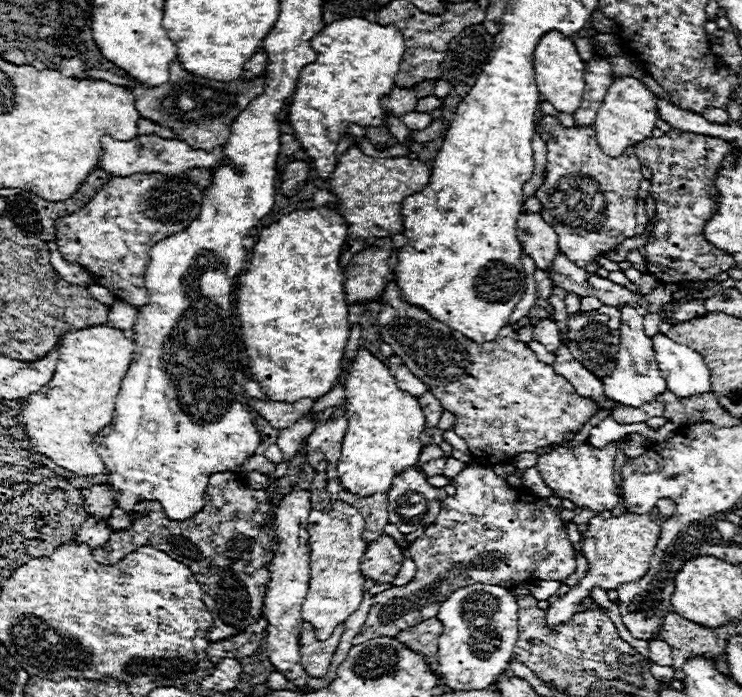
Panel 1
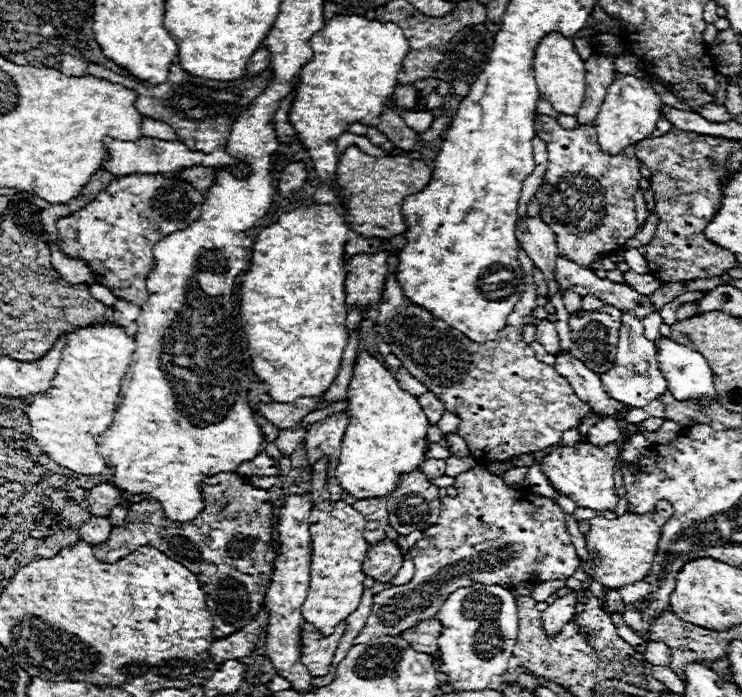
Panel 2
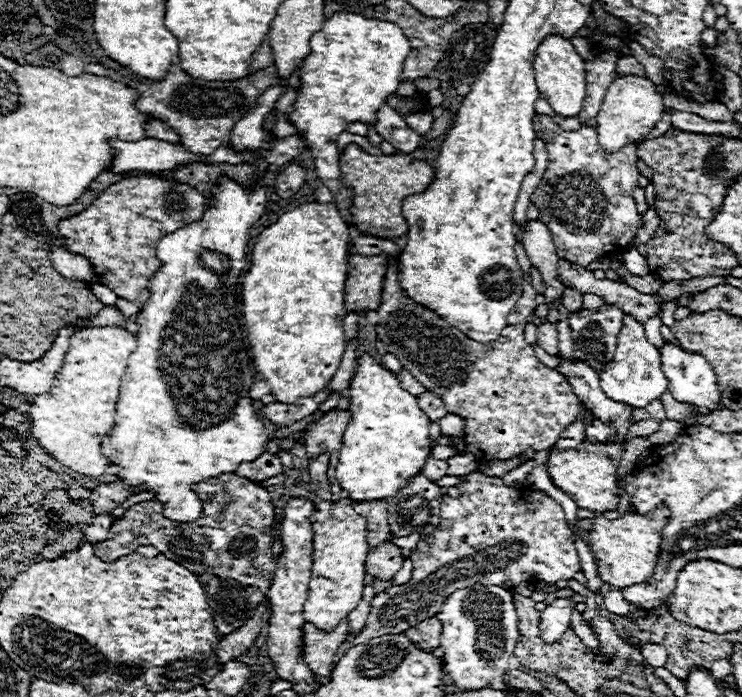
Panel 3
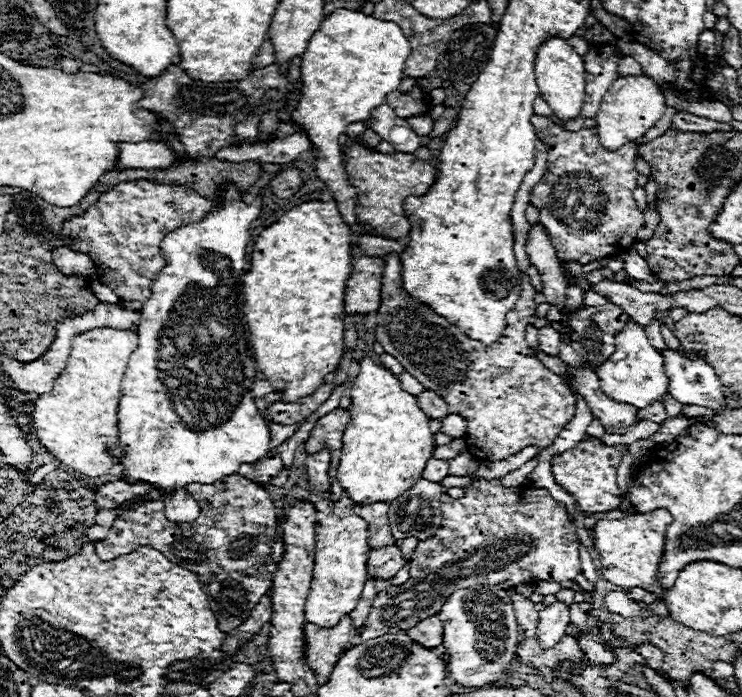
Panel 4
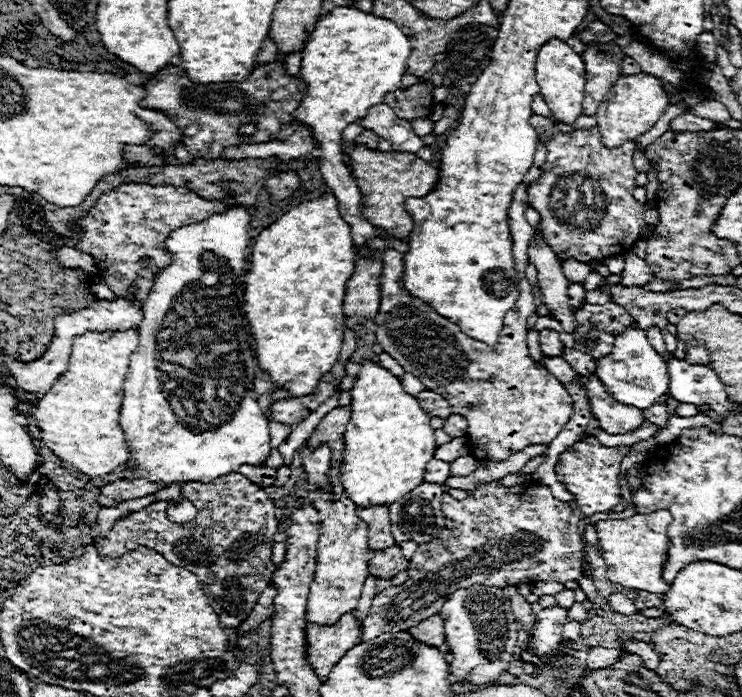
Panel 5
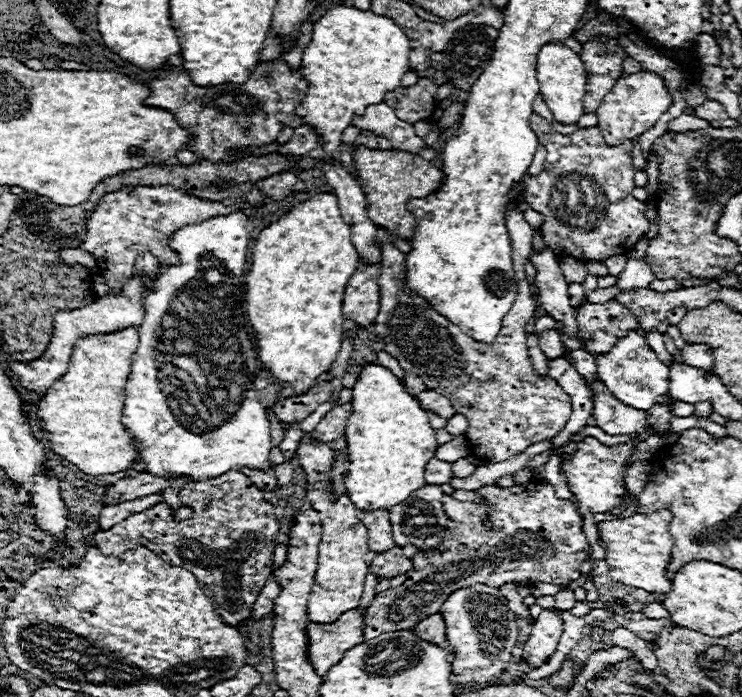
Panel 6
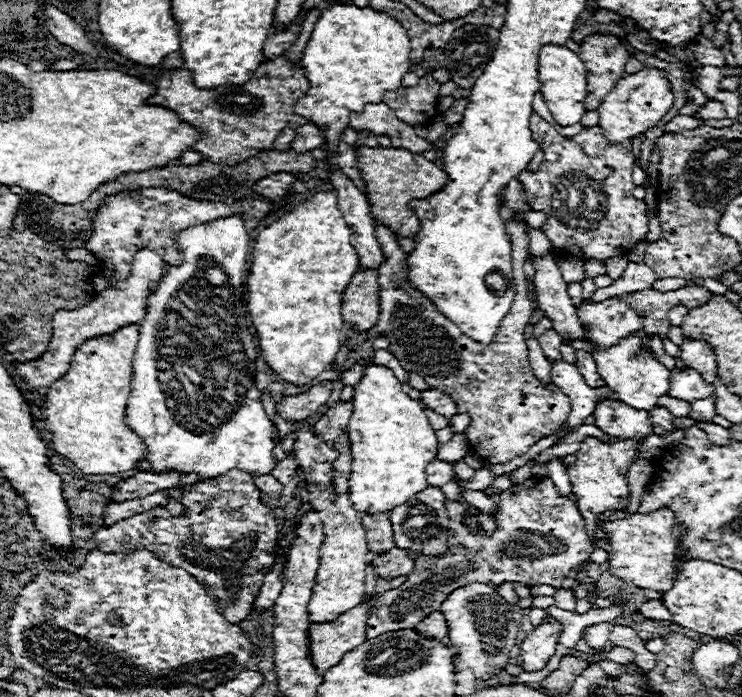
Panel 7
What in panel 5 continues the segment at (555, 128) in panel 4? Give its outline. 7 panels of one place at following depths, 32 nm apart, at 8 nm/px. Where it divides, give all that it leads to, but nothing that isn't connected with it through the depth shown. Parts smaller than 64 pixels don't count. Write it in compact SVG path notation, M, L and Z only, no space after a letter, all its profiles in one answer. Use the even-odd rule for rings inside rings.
M536 114L530 118L530 124L538 132L540 142L548 148L548 158L546 158L544 174L528 190L528 204L540 212L542 234L546 236L548 244L554 248L558 258L562 260L574 258L578 262L588 264L592 260L604 260L630 250L640 238L640 232L646 230L646 222L644 222L646 206L640 206L632 196L632 190L636 188L636 174L638 174L632 164L636 144L630 142L630 144L622 144L622 148L610 150L600 144L598 128L560 132L552 124L552 120Z

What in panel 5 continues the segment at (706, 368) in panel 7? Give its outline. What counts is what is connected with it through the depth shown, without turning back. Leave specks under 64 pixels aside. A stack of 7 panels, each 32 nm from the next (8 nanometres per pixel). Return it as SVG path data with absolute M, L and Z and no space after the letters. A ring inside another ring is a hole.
M688 348L688 350L686 350L686 360L694 360L696 364L698 364L698 362L700 362L700 364L710 364L706 348Z

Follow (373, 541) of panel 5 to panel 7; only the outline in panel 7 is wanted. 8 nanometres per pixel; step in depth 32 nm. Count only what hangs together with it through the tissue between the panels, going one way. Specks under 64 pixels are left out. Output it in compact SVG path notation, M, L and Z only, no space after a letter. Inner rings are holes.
M358 512L358 518L362 520L364 528L366 528L366 540L368 540L368 548L370 552L388 552L390 548L394 548L394 532L392 532L392 524L388 520L388 512L378 512L378 514L366 514L366 512Z

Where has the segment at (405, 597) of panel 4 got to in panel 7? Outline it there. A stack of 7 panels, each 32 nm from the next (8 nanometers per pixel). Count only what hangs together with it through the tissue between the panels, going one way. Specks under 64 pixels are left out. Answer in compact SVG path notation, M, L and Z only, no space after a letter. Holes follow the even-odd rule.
M550 478L528 480L500 494L490 492L488 488L482 492L498 504L498 510L492 514L496 530L492 534L486 534L484 530L472 534L462 522L464 512L476 510L476 514L480 514L482 510L468 502L456 502L454 506L452 500L446 498L448 514L456 520L456 530L448 532L448 552L444 556L416 556L414 572L408 576L408 580L396 590L378 594L374 608L370 608L366 640L384 632L414 628L418 620L424 620L430 612L440 610L442 602L452 590L474 582L492 586L500 586L502 582L522 582L526 586L550 584L560 588L568 574L590 558L594 546L602 544L602 540L592 542L588 538L584 518L578 512L576 502L558 496Z

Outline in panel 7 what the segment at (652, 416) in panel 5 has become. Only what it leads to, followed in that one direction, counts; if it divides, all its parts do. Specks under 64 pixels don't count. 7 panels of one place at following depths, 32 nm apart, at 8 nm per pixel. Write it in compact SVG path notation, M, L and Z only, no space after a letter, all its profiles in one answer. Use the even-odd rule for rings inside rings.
M654 406L648 414L650 414L650 422L652 422L652 428L654 428L654 434L658 434L658 436L668 436L670 432L674 432L674 426L672 426L674 416L670 414L668 408L664 408L664 406Z

